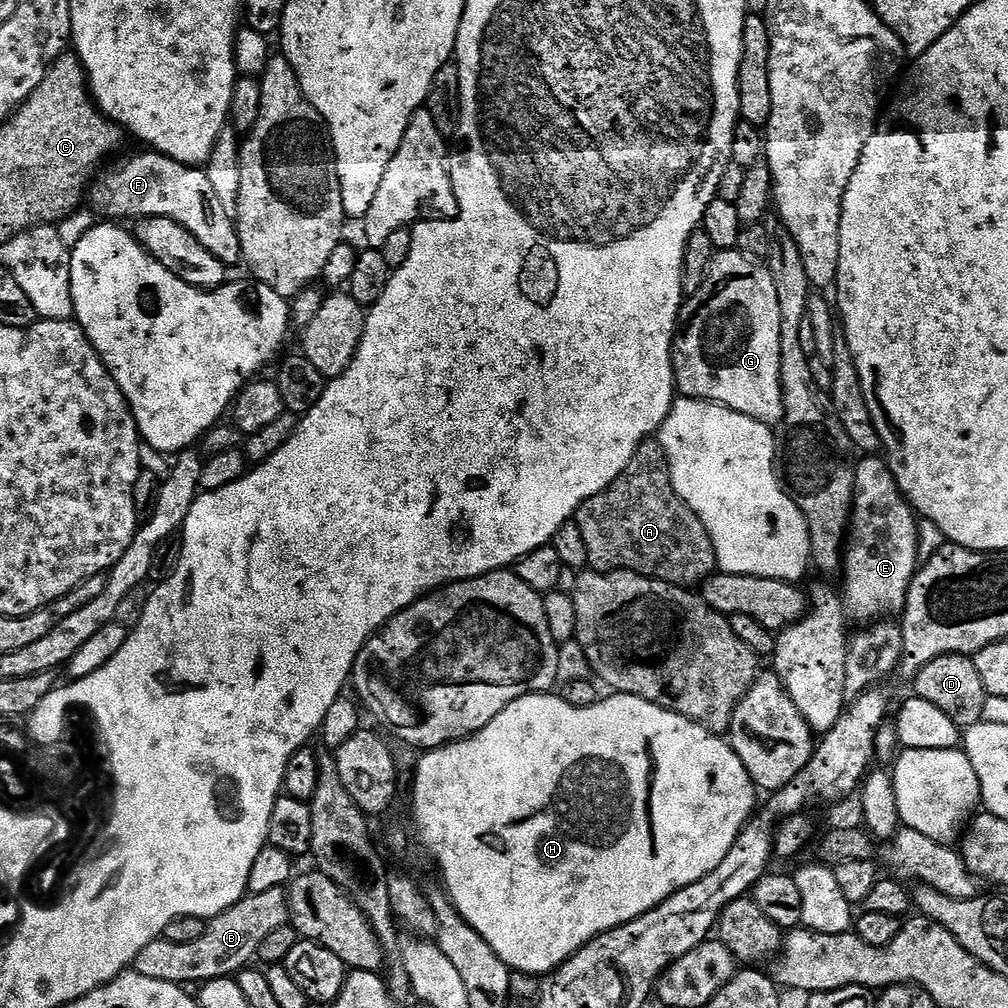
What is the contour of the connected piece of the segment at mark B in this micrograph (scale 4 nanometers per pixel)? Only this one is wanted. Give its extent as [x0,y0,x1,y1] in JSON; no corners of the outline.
[134,887,289,986]

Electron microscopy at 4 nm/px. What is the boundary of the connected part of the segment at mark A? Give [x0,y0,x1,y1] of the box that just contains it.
[574,438,718,589]

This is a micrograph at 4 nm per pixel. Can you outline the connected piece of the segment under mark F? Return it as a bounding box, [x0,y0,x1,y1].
[86,150,242,266]

